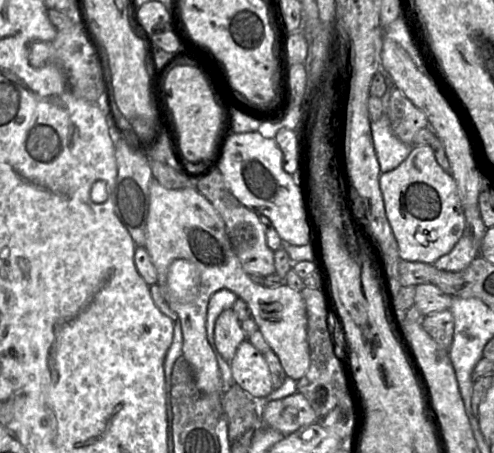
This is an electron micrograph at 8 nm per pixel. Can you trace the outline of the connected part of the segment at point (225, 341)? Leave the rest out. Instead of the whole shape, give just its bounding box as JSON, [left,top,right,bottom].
[214,309,246,362]

